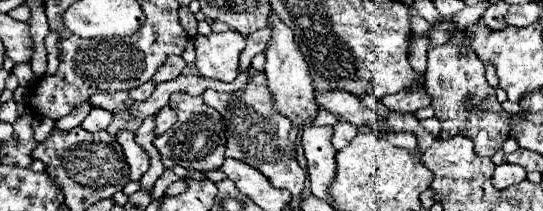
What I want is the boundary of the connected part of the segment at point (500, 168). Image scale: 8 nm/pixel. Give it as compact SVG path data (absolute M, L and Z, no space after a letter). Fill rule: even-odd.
M498 164L496 166L496 170L494 170L494 176L492 176L492 180L494 180L494 186L498 188L498 190L502 190L502 188L508 188L508 186L512 186L512 184L518 184L518 182L522 182L526 178L526 170L520 166L520 164Z

